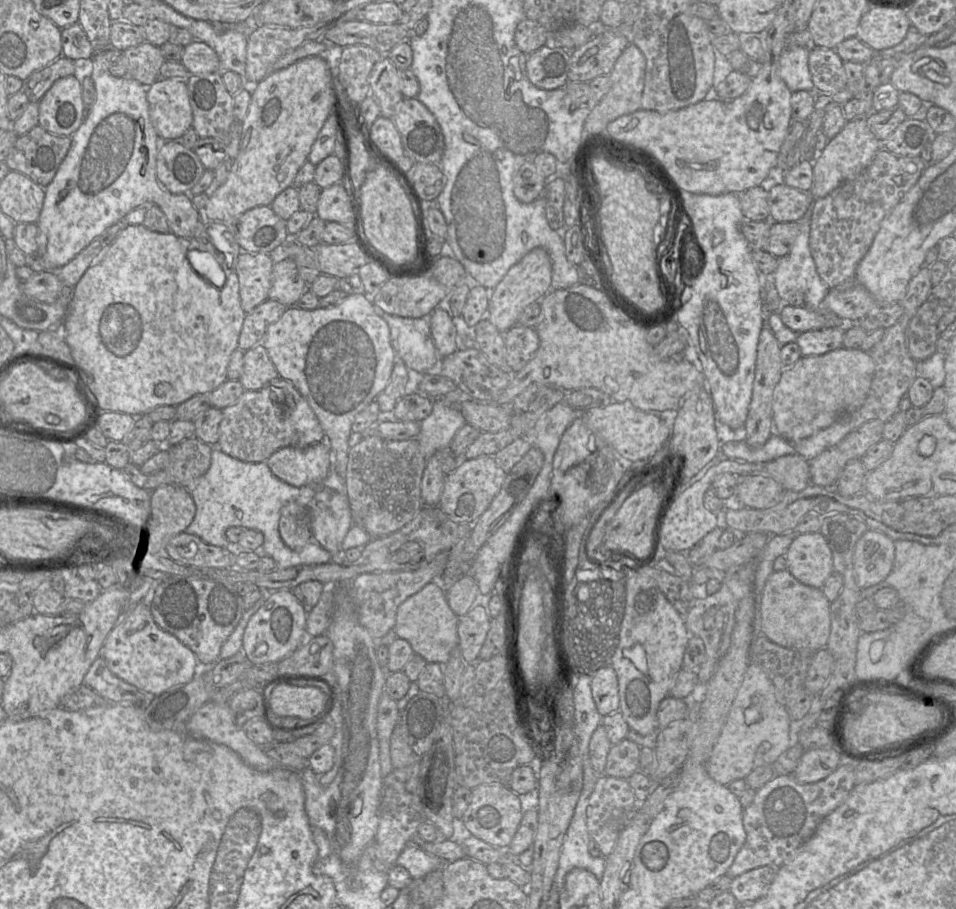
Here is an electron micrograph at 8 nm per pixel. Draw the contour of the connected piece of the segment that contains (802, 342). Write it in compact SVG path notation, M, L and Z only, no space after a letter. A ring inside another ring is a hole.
M828 327L800 333L796 343L802 356L819 356L843 347L844 334L842 327Z

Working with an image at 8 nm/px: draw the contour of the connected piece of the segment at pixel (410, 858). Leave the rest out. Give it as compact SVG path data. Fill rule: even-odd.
M409 842L396 860L396 865L406 868L412 879L422 879L435 870L443 870L448 862Z

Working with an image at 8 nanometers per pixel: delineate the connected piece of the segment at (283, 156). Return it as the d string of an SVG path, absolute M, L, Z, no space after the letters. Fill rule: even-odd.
M309 56L292 65L272 72L252 87L252 97L245 119L241 123L241 141L227 181L215 189L203 210L207 222L236 223L246 211L258 206L270 206L276 196L292 186L303 164L308 161L316 137L329 114L340 107L334 88L333 65L321 56Z

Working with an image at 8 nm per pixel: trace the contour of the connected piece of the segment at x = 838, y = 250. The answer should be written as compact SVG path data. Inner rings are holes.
M882 148L857 177L846 180L825 197L813 200L809 247L816 270L828 288L855 279L856 268L871 247L881 221L917 183L925 167L920 156L896 155Z

